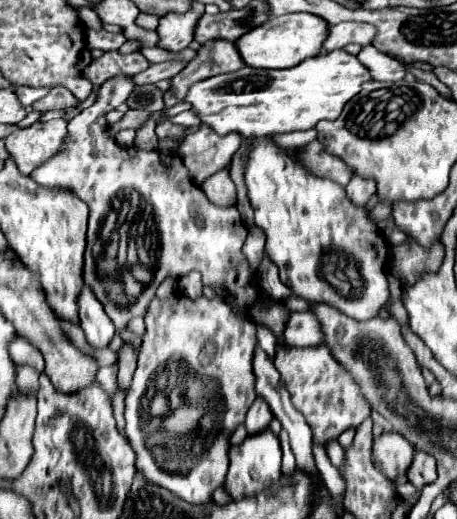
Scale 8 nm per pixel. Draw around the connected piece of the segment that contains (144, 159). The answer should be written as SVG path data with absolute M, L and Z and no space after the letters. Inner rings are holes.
M116 75L104 81L96 93L96 101L84 109L80 115L68 121L68 137L60 147L56 157L50 157L36 173L30 177L42 187L60 187L72 191L80 201L90 207L88 221L88 245L84 255L84 283L92 289L96 299L104 305L106 315L112 319L116 331L126 329L134 317L144 317L148 301L156 297L158 285L166 277L184 277L190 271L202 275L202 285L212 287L232 309L242 311L254 323L266 325L278 345L284 345L284 325L288 323L290 309L284 303L274 303L268 309L260 309L260 285L254 271L242 253L246 239L246 227L242 225L240 213L236 207L218 207L210 203L200 187L196 187L188 175L188 169L175 153L168 154L159 150L122 149L114 139L106 135L106 111L122 105L134 89L132 75ZM122 193L140 193L140 197L122 197Z

